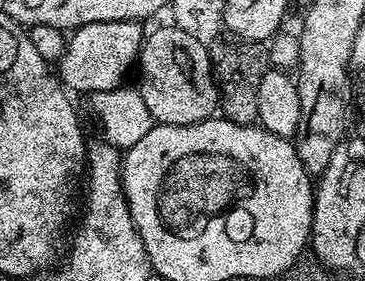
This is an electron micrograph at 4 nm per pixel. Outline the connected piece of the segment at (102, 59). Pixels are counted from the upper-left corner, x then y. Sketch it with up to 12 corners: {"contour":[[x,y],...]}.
{"contour":[[140,21],[83,24],[59,63],[66,90],[114,90],[141,57]]}

